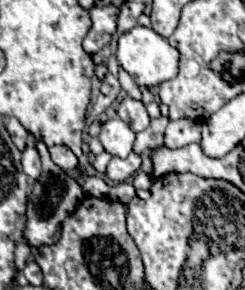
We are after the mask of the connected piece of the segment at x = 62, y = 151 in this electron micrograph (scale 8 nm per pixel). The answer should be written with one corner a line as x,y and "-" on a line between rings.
52,146
50,148
50,156
52,156
52,162
58,168
64,168
64,172
70,172
70,170
74,170
78,166
78,158
66,146

